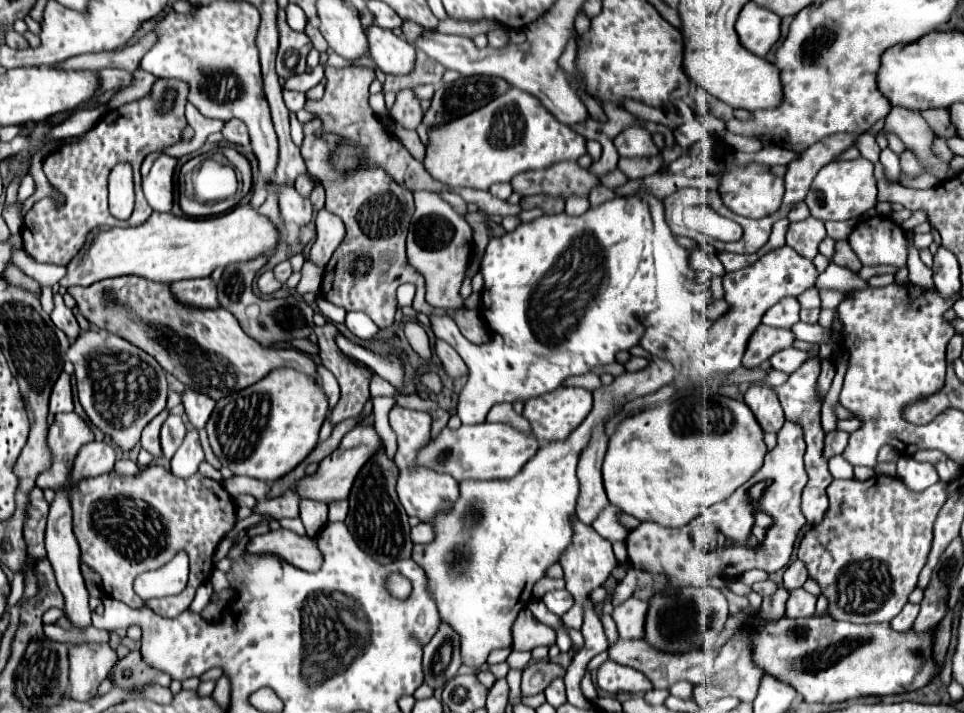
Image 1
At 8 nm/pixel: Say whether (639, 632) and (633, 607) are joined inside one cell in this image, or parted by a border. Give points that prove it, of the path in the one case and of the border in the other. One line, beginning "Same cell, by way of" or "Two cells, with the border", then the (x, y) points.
Same cell, by way of (636, 619)

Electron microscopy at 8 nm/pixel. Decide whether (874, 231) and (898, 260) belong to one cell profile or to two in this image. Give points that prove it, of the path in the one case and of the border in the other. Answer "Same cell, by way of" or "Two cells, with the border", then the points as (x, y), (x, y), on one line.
Same cell, by way of (884, 246)

